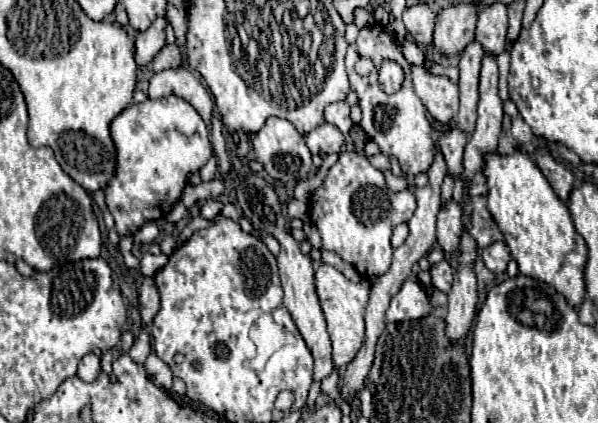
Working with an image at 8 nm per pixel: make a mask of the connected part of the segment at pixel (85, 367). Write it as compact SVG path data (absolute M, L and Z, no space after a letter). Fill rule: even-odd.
M86 354L78 364L78 378L84 382L94 382L100 374L100 358L96 354Z

